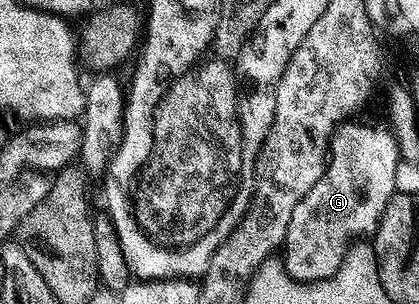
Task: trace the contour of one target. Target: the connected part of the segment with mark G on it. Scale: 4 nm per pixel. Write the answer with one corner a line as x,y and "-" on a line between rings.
344,121
332,132
328,141
326,162
318,181
294,205
290,213
290,221
286,225
286,239
282,244
282,270
298,283
319,283
340,270
349,247
375,232
390,197
397,194
394,173
402,154
393,132
387,126
375,127
372,123
352,122

